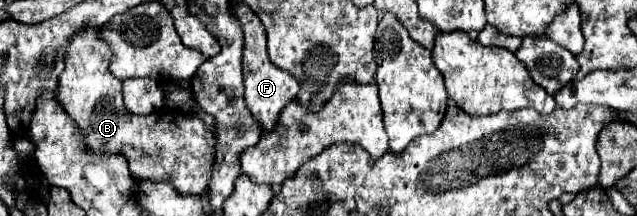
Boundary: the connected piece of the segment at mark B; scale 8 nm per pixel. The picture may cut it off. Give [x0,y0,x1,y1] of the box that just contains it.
[55,28,215,194]

